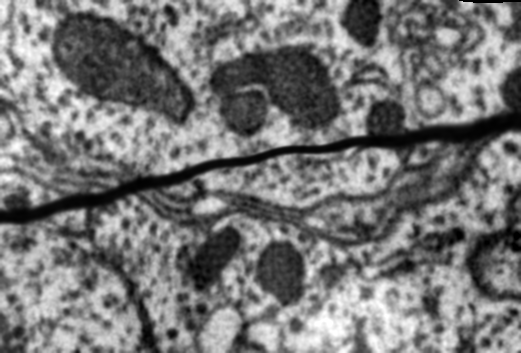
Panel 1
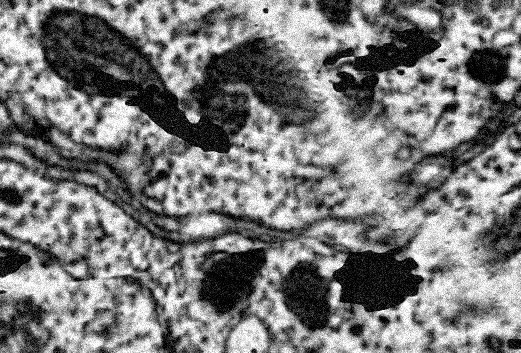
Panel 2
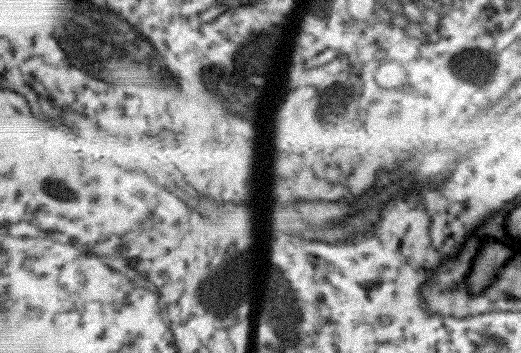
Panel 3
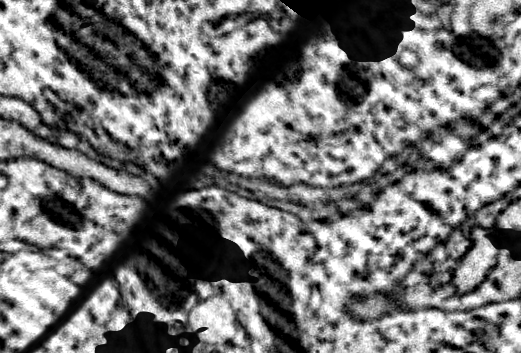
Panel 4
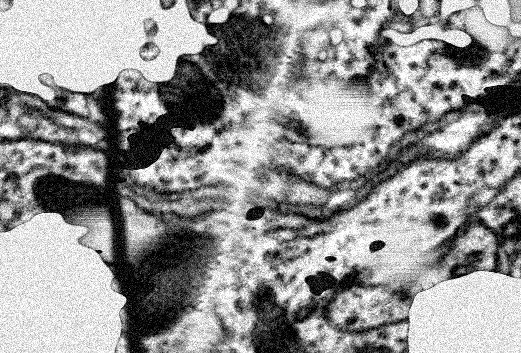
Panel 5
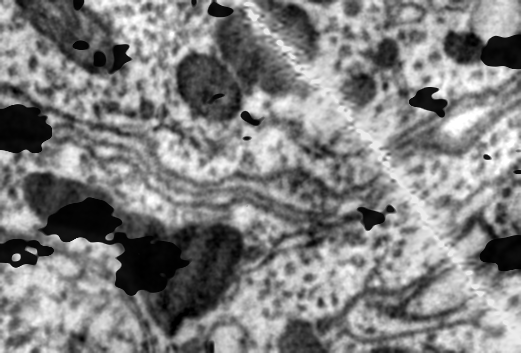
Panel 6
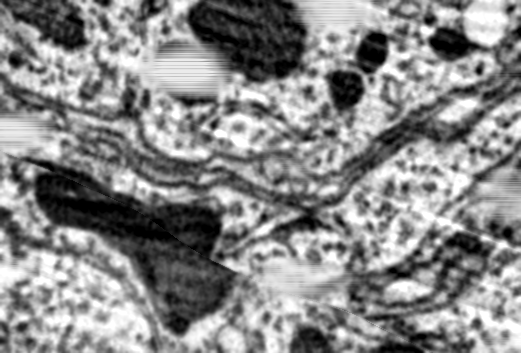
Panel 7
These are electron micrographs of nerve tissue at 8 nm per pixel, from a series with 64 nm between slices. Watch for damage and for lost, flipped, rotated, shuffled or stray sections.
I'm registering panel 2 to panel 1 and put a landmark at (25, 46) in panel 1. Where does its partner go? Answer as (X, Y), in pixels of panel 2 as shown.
(13, 43)

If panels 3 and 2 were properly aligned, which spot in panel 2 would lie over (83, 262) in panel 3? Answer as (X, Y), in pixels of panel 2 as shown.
(48, 270)

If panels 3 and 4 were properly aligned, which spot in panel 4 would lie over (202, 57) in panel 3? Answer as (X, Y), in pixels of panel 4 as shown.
(214, 76)

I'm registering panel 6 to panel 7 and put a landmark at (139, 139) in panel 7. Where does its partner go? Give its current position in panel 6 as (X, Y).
(159, 152)

